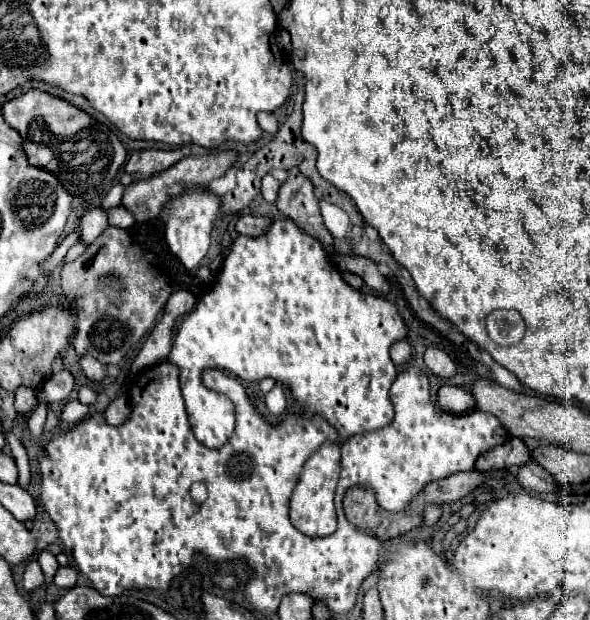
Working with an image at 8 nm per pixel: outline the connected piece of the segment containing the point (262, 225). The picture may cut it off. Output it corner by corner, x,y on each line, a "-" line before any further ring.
241,215
239,220
236,222
235,229
237,229
237,233
241,233
241,235
245,233
245,235
251,235
251,237
255,237
255,235
259,235
259,233
263,233
263,231
267,229
269,221
271,221
271,219
267,219
267,217

